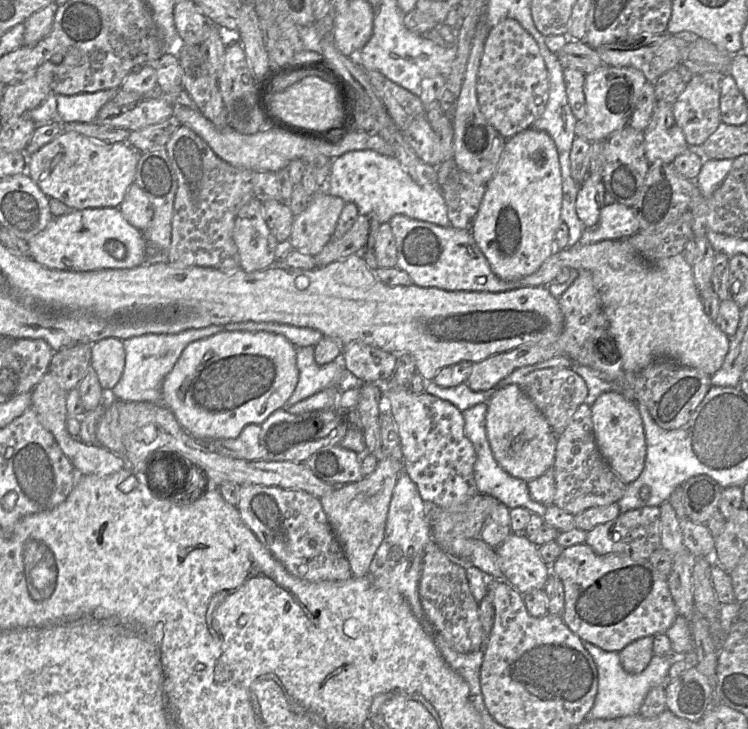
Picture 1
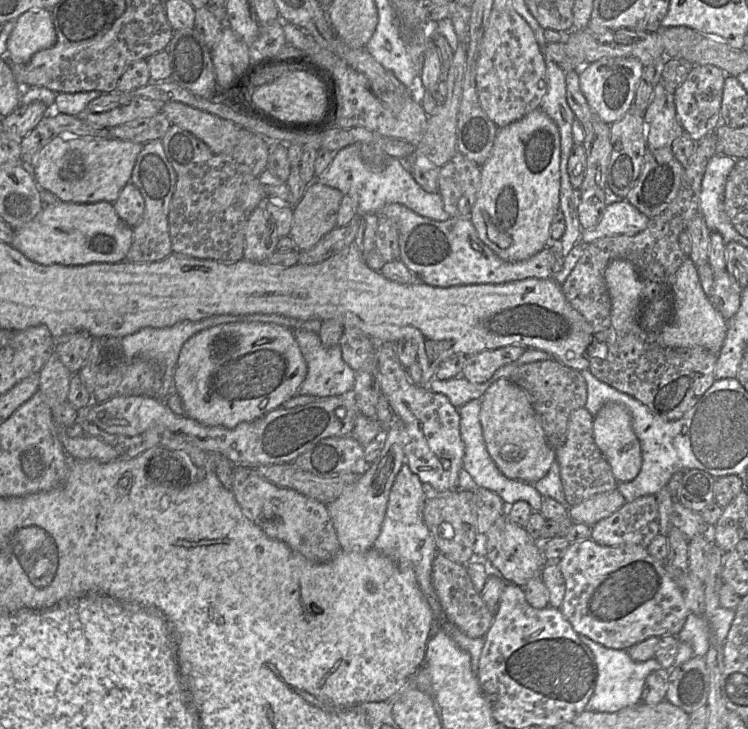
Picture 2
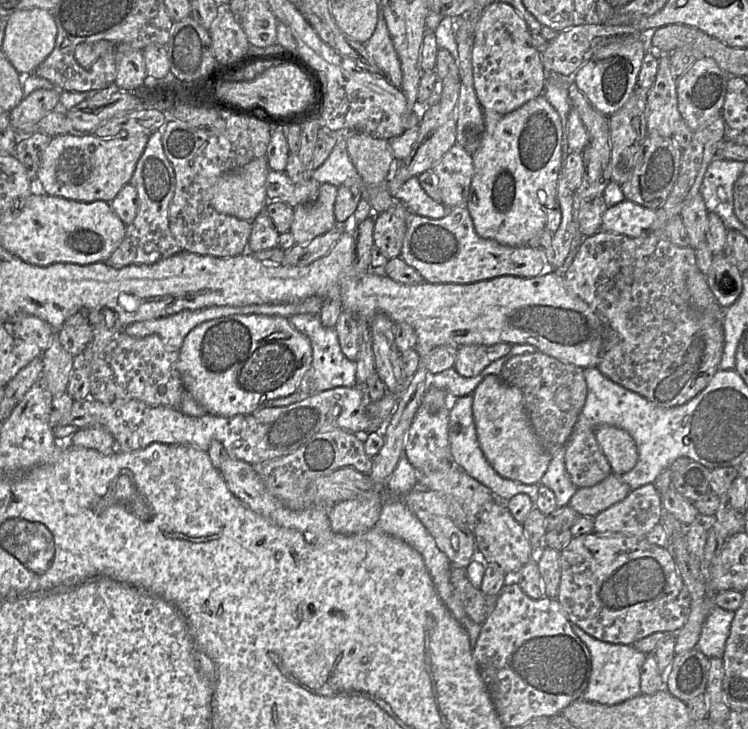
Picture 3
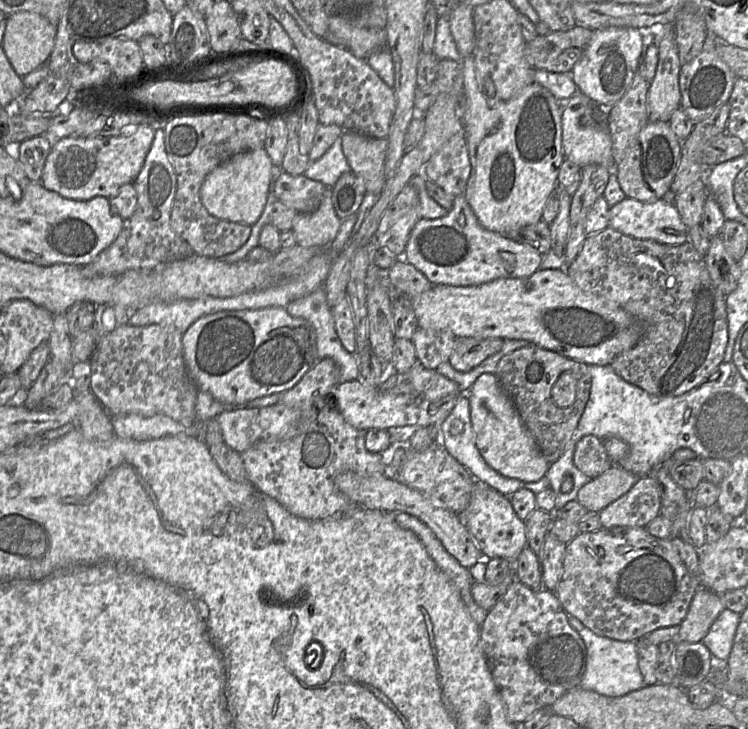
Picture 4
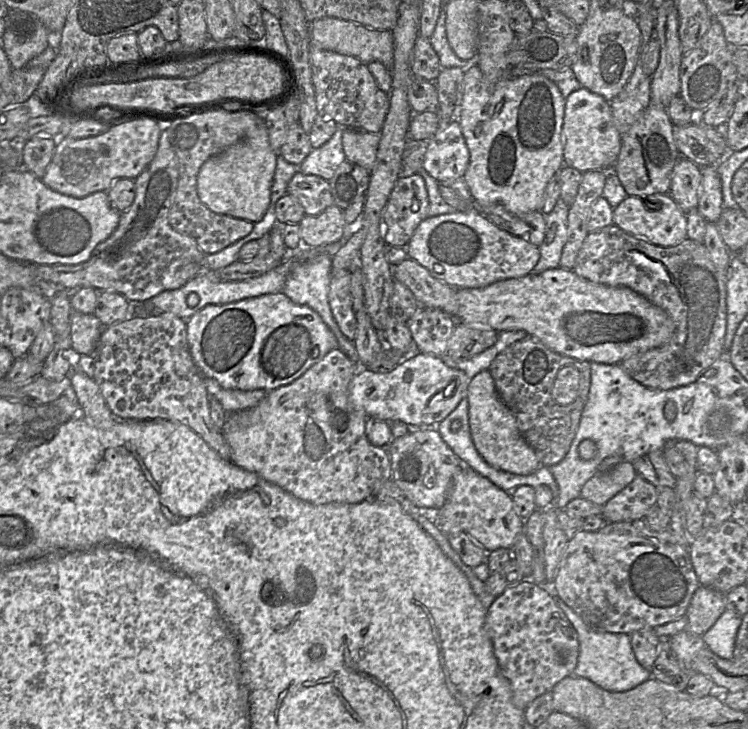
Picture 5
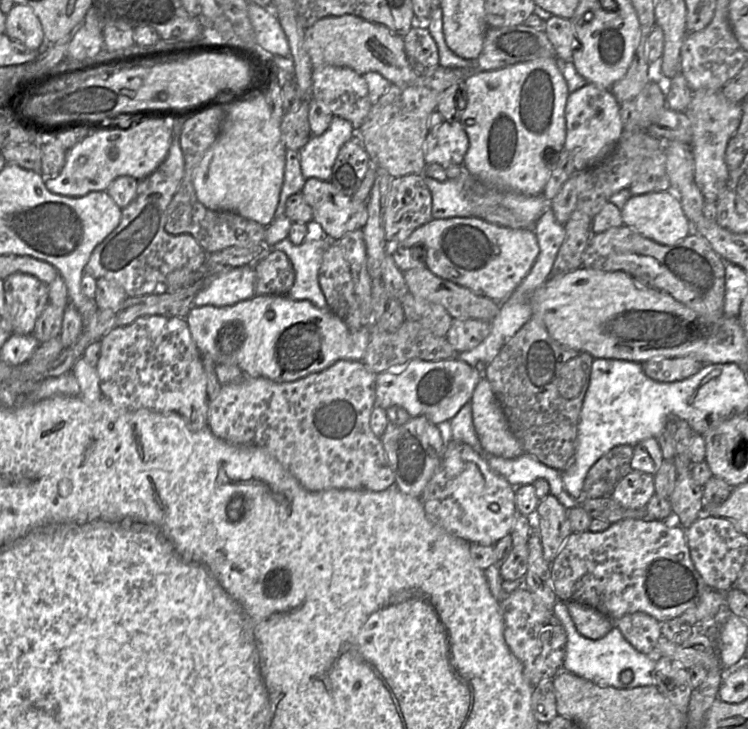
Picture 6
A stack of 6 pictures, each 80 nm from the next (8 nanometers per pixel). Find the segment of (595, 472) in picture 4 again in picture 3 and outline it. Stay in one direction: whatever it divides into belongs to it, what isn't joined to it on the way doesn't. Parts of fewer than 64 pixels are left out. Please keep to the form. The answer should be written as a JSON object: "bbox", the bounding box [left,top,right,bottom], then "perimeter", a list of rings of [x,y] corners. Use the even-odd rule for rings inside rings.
{"bbox":[565,413,613,489],"perimeter":[[[581,413],[565,446],[565,467],[578,489],[594,486],[613,473],[594,431]]]}

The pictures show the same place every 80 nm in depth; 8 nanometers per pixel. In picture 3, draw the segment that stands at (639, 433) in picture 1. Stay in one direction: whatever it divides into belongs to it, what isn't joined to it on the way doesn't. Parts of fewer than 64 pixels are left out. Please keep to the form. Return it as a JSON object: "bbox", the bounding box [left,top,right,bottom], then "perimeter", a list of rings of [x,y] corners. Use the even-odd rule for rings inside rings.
{"bbox":[594,425,638,477],"perimeter":[[[600,425],[594,432],[614,474],[621,477],[635,467],[638,449],[627,431],[616,426]]]}

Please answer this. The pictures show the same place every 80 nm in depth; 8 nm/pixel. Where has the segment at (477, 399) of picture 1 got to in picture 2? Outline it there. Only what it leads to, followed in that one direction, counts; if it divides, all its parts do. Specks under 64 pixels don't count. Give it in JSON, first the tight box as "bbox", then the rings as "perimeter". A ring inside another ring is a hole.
{"bbox":[423,377,492,409],"perimeter":[[[463,377],[449,380],[433,378],[423,387],[435,394],[444,395],[456,409],[459,409],[471,400],[480,399],[491,384],[492,378],[481,384],[473,384]]]}

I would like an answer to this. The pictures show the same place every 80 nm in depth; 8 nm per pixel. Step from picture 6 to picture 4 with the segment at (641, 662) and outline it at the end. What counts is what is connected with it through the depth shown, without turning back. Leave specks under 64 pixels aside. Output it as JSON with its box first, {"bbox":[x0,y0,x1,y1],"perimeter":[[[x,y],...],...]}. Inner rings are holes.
{"bbox":[567,616,645,697],"perimeter":[[[567,616],[571,626],[579,633],[587,649],[587,668],[580,685],[582,689],[609,697],[619,697],[645,685],[638,666],[636,641],[621,641],[599,636],[574,616]]]}

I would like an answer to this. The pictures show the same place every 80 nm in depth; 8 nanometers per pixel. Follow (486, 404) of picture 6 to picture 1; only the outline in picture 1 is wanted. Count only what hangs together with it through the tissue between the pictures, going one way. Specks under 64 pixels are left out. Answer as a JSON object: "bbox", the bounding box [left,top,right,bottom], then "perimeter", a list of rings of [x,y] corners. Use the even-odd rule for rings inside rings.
{"bbox":[486,384,558,482],"perimeter":[[[511,384],[500,389],[486,403],[488,441],[495,460],[507,473],[528,482],[553,467],[558,436],[519,385]]]}

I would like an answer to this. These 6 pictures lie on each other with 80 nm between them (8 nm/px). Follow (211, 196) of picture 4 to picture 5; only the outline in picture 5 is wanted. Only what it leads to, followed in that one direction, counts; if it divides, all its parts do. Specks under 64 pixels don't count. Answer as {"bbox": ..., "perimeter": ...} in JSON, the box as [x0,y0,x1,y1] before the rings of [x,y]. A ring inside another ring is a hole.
{"bbox":[197,126,277,223],"perimeter":[[[264,126],[251,129],[245,137],[222,152],[210,157],[197,176],[197,194],[210,211],[257,223],[264,217],[270,203],[277,157],[269,143]]]}

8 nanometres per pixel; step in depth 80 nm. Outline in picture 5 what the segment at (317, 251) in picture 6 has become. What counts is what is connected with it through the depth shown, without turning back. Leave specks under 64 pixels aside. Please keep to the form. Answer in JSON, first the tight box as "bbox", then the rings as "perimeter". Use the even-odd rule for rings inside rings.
{"bbox":[282,256,358,362],"perimeter":[[[318,256],[313,259],[295,263],[282,291],[295,304],[308,306],[317,312],[335,335],[338,341],[338,349],[346,354],[352,361],[358,362],[354,342],[349,341],[342,334],[330,308],[329,288],[331,280],[331,265],[332,257],[327,256]]]}

